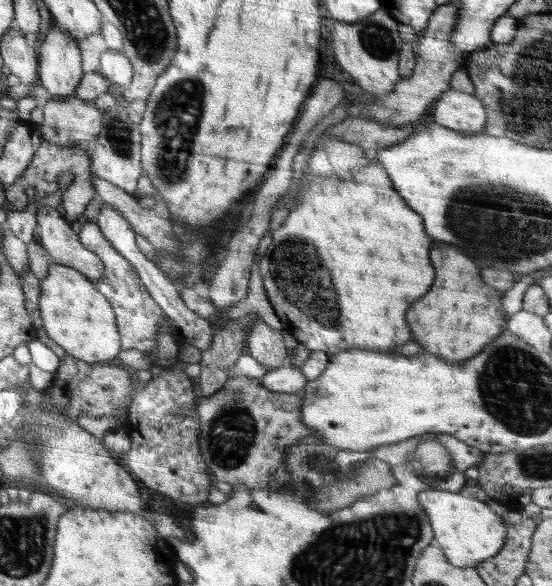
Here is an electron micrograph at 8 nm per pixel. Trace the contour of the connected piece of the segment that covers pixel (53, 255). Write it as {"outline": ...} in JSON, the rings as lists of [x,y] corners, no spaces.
{"outline":[[[44,205],[37,208],[36,239],[47,252],[52,264],[66,265],[83,273],[92,282],[103,276],[101,259],[88,251],[71,229],[71,223],[57,211]]]}

